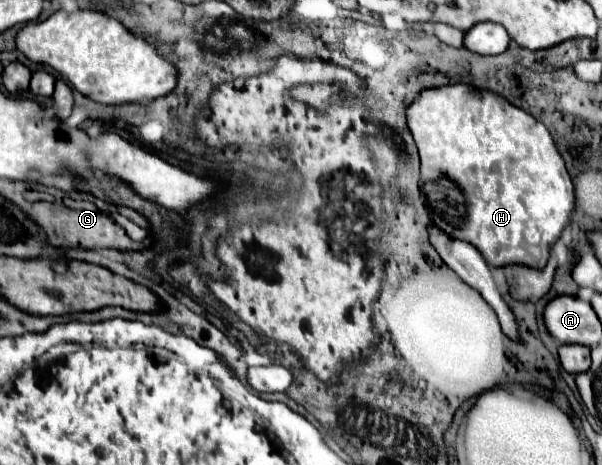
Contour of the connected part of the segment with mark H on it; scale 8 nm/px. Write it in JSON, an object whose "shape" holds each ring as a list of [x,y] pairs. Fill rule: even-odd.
{"shape":[[[465,83],[423,89],[419,93],[419,97],[407,109],[407,123],[411,125],[411,133],[415,137],[419,157],[421,157],[421,181],[419,181],[419,187],[421,187],[421,193],[425,197],[427,209],[431,213],[431,221],[435,225],[439,225],[449,237],[471,241],[483,253],[483,257],[487,259],[487,263],[491,267],[503,267],[507,263],[523,263],[523,265],[531,265],[531,267],[543,267],[547,263],[547,259],[549,259],[549,245],[559,239],[559,235],[563,233],[565,225],[569,223],[571,211],[575,207],[571,177],[567,173],[565,161],[559,155],[559,151],[555,147],[555,141],[553,141],[551,133],[547,131],[547,127],[543,123],[539,123],[533,115],[523,111],[521,107],[509,103],[503,95],[491,93],[491,91],[479,91],[479,89],[475,89],[471,85],[465,85]]]}

